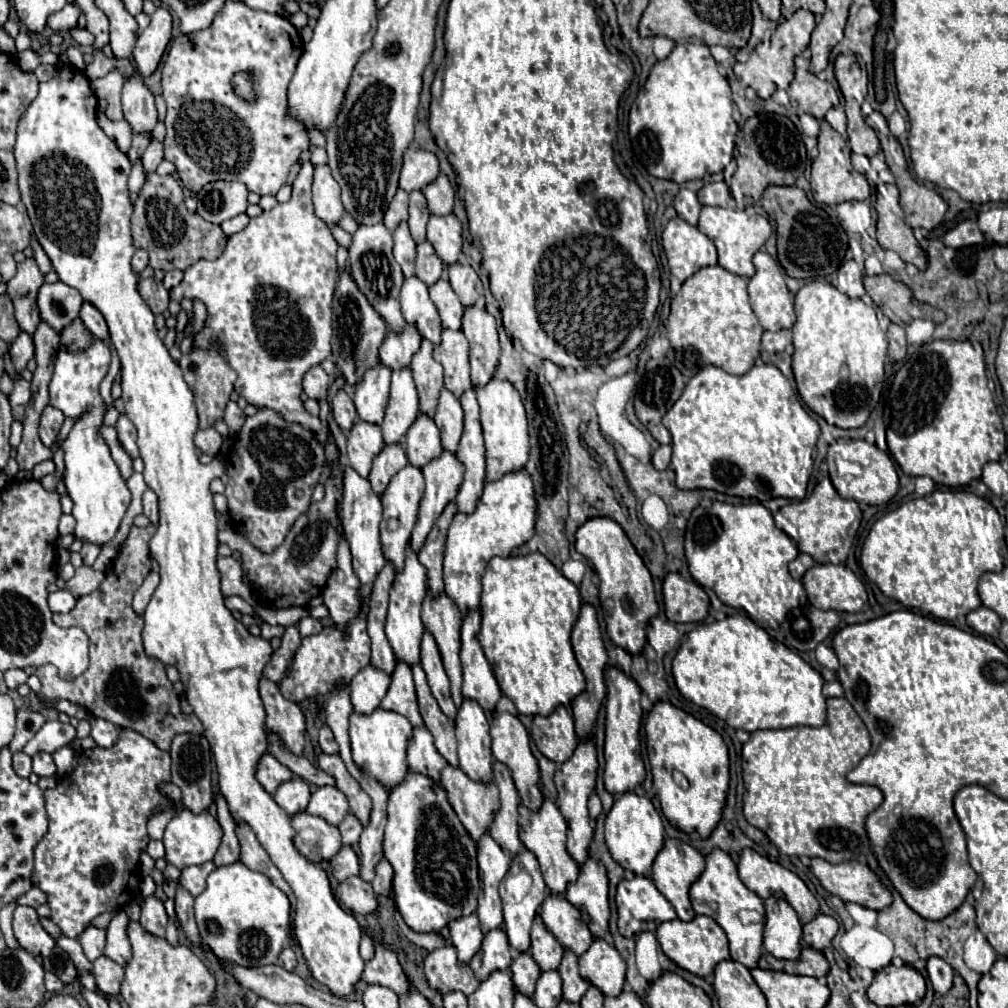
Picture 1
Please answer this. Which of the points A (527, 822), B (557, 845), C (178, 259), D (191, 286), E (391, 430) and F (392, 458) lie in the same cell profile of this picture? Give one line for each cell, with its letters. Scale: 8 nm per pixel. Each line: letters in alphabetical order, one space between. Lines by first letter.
A B
C
D
E
F

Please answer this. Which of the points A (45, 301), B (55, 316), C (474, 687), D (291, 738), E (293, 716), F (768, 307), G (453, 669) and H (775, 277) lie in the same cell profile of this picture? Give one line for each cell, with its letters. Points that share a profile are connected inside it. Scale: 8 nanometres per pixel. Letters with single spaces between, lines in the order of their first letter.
A B
C
D E
F H
G

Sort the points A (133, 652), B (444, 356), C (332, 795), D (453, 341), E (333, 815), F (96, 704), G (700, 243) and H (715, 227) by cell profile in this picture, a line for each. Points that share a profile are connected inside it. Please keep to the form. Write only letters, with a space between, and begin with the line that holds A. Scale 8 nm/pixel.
A F
B D
C E
G
H

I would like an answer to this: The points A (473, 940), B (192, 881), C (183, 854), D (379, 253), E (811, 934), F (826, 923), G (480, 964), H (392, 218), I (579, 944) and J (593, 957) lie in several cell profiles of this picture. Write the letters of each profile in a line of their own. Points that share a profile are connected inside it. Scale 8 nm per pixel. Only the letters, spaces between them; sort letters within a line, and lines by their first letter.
A
B
C
D
E F
G
H
I
J

